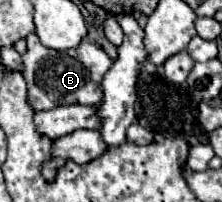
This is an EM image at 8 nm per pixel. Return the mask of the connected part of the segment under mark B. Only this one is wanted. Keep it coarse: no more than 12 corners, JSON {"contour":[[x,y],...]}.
{"contour":[[27,36],[33,110],[97,104],[113,60],[87,38],[71,50]]}

